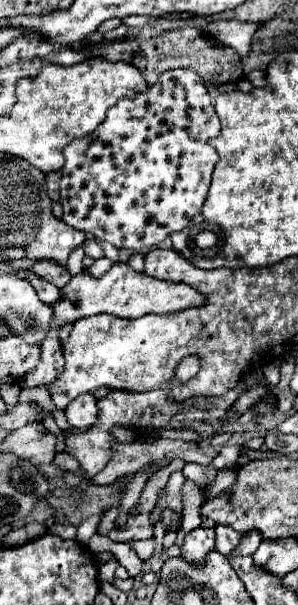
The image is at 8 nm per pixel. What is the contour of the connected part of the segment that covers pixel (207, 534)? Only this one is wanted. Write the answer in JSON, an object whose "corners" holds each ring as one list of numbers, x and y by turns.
{"corners":[[192,529,186,533,182,543,182,557,190,563,202,563,206,553,214,549,214,531,212,529]]}

